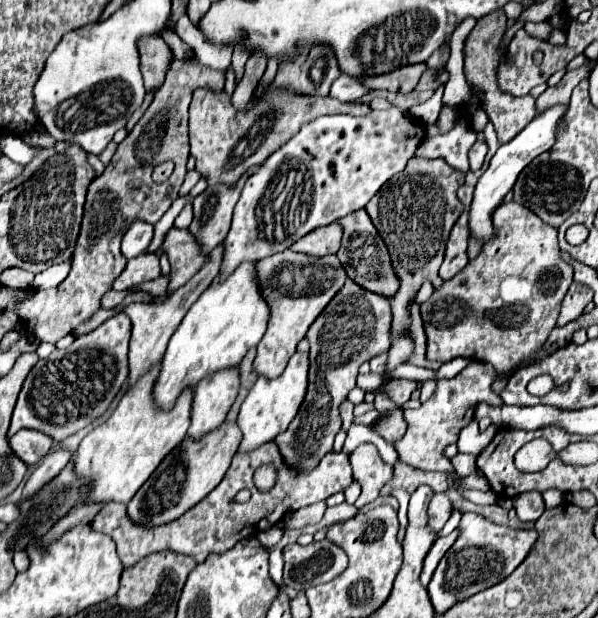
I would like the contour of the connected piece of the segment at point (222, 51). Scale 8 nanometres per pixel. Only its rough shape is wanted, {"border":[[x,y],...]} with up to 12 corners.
{"border":[[189,16],[177,20],[177,34],[201,64],[223,74],[231,68],[231,48],[213,46],[193,28]]}

